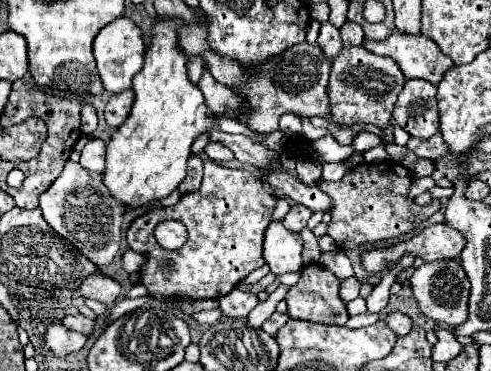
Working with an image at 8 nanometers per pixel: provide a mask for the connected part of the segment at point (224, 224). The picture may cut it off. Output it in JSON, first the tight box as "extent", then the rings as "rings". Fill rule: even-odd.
{"extent":[127,161,275,299],"rings":[[[213,161],[205,163],[205,175],[203,175],[203,183],[201,183],[199,191],[183,195],[181,201],[173,207],[153,209],[153,211],[145,213],[143,217],[135,219],[133,225],[129,227],[129,231],[127,231],[129,247],[137,253],[145,253],[145,257],[147,257],[145,265],[141,267],[141,283],[149,289],[149,293],[153,297],[165,295],[165,297],[189,297],[189,299],[219,299],[219,297],[227,295],[253,269],[259,269],[265,265],[263,235],[271,221],[273,209],[275,209],[275,195],[273,195],[271,187],[259,175],[255,175],[249,169],[229,169],[229,167],[217,165]],[[169,219],[181,221],[189,231],[187,243],[175,251],[163,249],[157,243],[157,239],[153,237],[153,229],[161,221],[169,221]],[[165,263],[169,263],[173,269],[169,269],[169,271],[163,269]]]}

